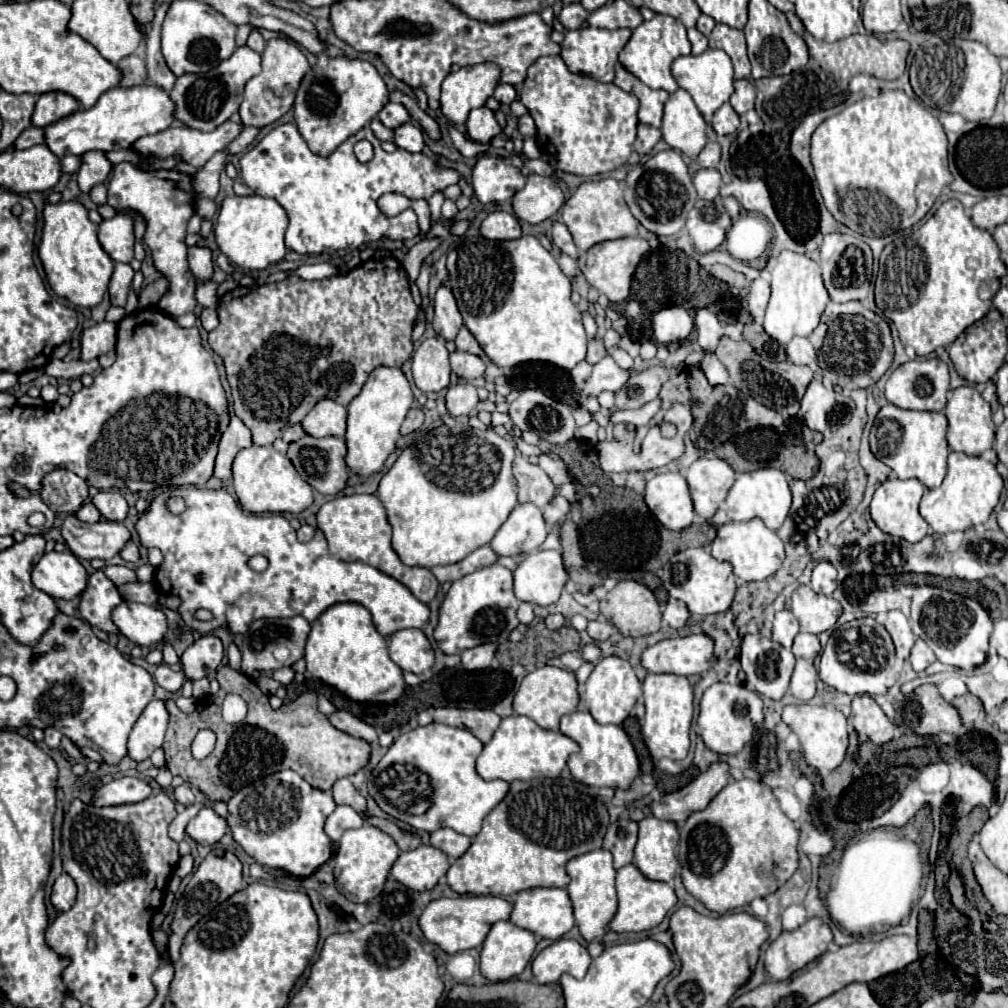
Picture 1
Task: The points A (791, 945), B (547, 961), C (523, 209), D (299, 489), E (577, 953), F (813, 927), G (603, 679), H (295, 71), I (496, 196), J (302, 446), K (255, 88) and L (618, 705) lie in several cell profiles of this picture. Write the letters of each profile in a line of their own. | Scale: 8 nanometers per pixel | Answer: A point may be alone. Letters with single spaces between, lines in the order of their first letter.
A F
B E
C
D
G L
H K
I
J

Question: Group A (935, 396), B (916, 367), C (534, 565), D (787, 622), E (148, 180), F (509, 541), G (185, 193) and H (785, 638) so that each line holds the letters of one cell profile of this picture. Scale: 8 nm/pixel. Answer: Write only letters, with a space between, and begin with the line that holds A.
A B
C
D H
E G
F

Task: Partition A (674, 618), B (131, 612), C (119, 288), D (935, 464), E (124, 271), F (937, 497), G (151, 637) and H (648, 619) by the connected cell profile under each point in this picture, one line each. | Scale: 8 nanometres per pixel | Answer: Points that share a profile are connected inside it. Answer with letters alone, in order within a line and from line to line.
A
B G
C E
D
F
H

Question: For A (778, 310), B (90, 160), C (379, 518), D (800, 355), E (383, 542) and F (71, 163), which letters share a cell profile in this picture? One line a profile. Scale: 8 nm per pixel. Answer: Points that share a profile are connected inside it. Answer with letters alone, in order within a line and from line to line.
A
B
C E
D
F

